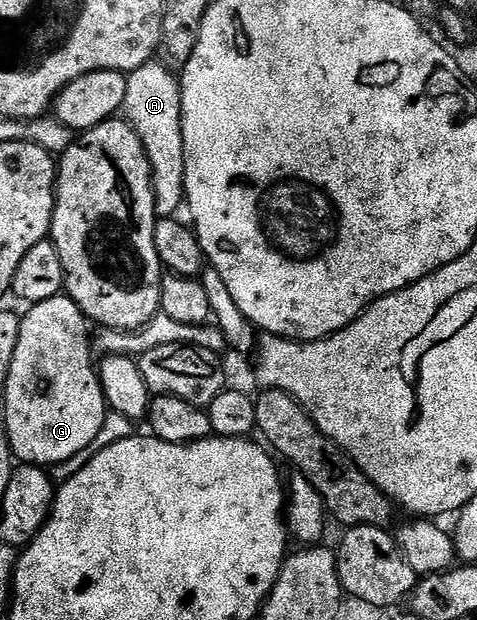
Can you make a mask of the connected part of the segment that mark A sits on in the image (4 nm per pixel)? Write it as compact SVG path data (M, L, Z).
M150 62L128 73L124 119L139 134L145 157L153 167L153 193L158 217L173 218L185 204L185 155L183 154L183 118L181 82L178 73L160 62Z

